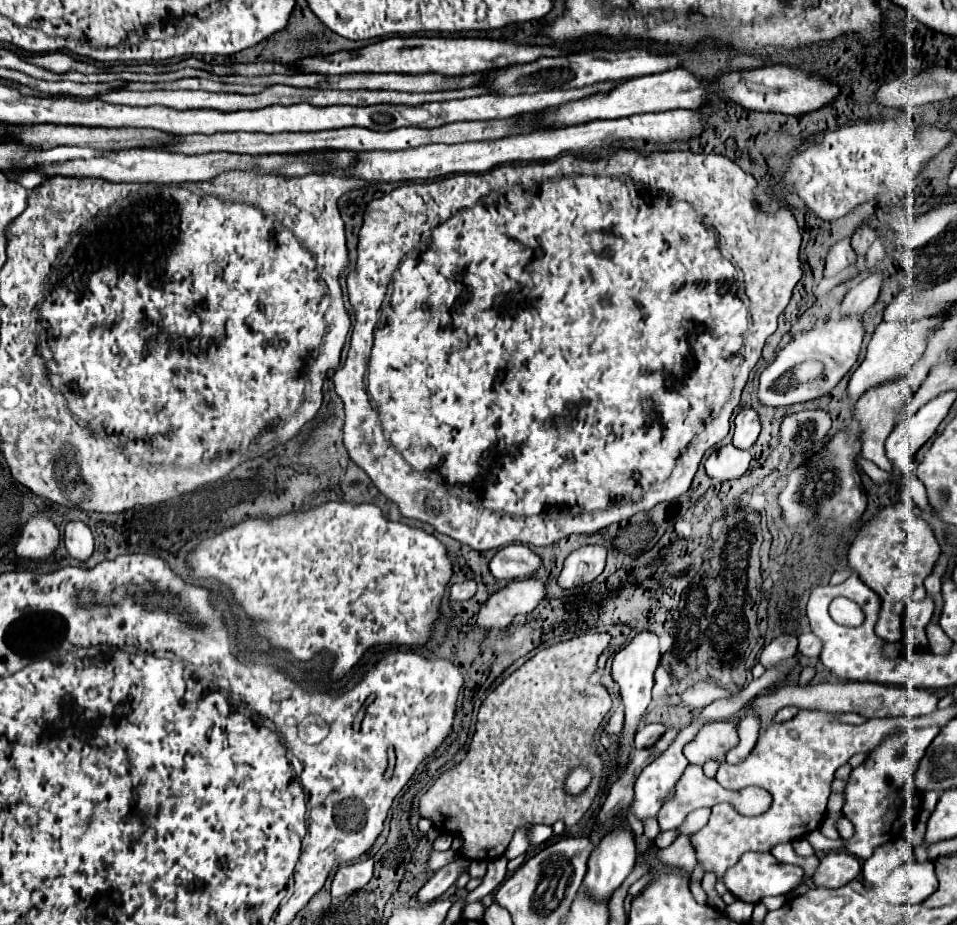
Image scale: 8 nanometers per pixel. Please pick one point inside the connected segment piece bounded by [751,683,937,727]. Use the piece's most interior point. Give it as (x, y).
(868, 699)

